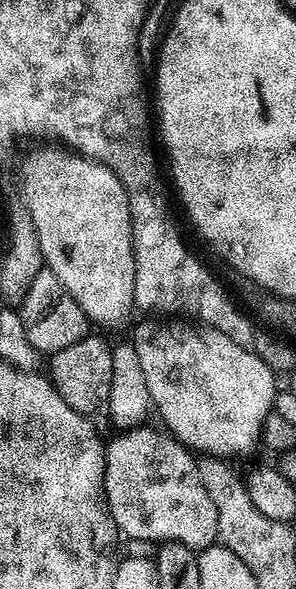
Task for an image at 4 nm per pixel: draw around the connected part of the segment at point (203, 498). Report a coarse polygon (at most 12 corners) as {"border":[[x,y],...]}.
{"border":[[162,429],[105,446],[120,535],[216,545],[192,451]]}

